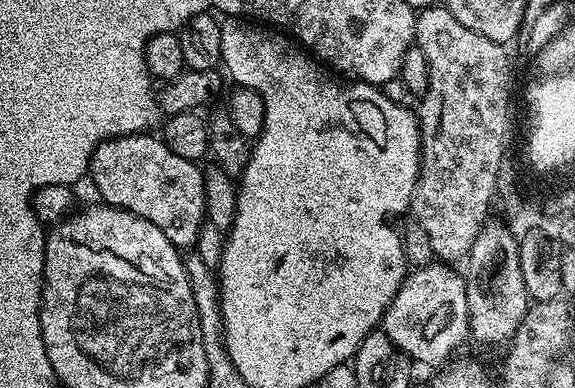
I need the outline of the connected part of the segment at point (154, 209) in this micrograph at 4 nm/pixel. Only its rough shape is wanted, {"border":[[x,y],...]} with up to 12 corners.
{"border":[[158,136],[91,156],[102,200],[180,250],[205,222],[204,170]]}

